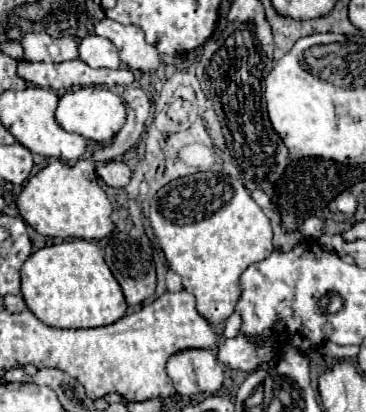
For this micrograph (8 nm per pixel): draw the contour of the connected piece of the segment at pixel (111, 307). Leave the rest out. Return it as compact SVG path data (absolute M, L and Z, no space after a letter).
M70 239L32 253L20 269L22 297L46 325L58 329L90 329L116 323L128 305L100 249L86 239Z

